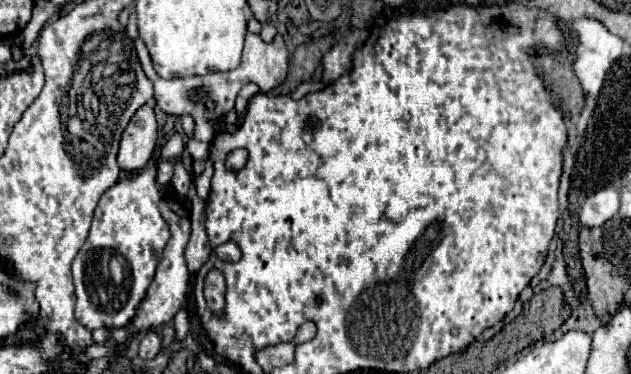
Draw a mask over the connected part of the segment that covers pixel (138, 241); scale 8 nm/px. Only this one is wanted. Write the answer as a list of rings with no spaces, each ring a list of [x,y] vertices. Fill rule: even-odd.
[[[143,168],[131,178],[123,178],[113,184],[99,200],[87,242],[73,260],[73,280],[75,280],[75,318],[89,330],[95,328],[123,328],[135,316],[135,308],[145,298],[145,292],[155,276],[155,268],[163,256],[163,248],[169,240],[169,226],[161,218],[157,202],[159,190],[155,186],[155,168]]]

